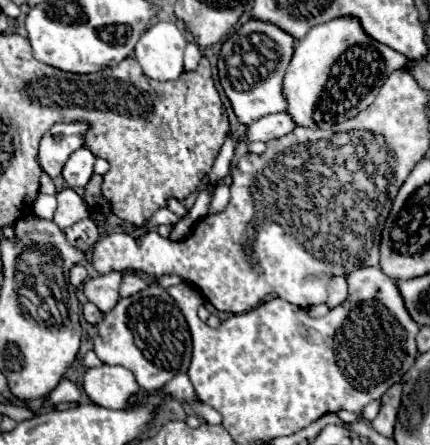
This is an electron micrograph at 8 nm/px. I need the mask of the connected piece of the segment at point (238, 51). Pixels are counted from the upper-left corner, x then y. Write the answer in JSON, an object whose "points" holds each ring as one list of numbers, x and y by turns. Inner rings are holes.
{"points":[[250,18,236,34,232,34,220,50,218,56,218,76,226,96,232,102,232,108,240,122,252,124,274,112,284,112,288,108,286,96,282,92,282,78,294,54,296,38,282,30,276,24],[252,34,258,34,258,42,252,40]]}

